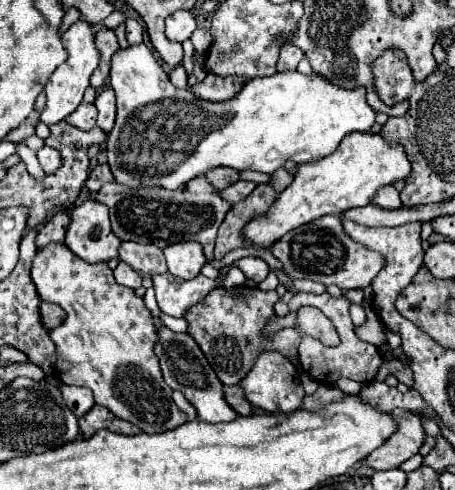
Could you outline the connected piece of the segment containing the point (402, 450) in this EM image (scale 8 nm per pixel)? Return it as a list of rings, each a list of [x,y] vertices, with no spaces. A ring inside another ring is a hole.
[[[394,409],[390,415],[398,425],[396,433],[390,435],[390,439],[386,439],[382,447],[374,449],[364,461],[360,461],[362,465],[374,471],[396,469],[400,463],[404,463],[406,459],[414,457],[420,451],[426,437],[418,413],[406,409]]]

